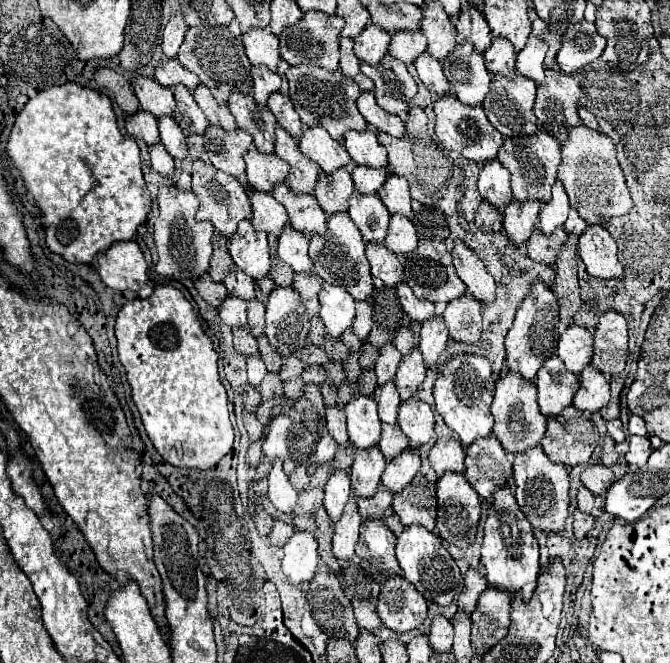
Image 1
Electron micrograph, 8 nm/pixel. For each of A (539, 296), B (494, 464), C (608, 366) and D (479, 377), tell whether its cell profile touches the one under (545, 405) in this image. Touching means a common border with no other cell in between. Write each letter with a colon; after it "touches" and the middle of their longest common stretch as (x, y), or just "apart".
A: touches (541, 366)
B: apart
C: apart
D: apart

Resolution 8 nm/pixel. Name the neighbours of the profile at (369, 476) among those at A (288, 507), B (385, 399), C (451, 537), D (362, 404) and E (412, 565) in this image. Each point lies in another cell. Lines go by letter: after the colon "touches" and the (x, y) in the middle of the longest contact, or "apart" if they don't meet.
A: apart
B: apart
C: apart
D: touches (367, 448)
E: apart

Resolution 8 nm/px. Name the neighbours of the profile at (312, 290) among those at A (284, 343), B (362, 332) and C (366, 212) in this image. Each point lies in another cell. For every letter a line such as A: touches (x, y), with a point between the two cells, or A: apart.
A: touches (301, 300)
B: apart
C: apart

